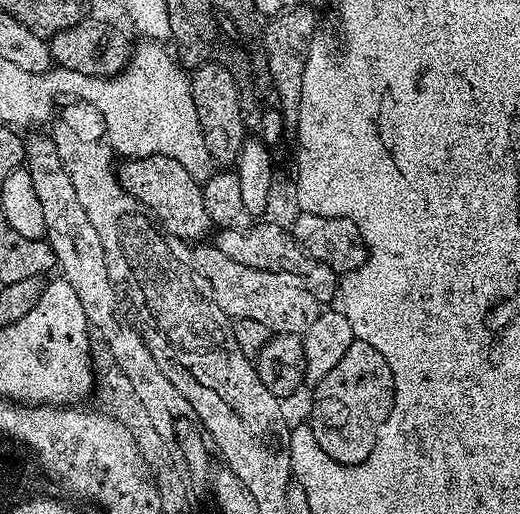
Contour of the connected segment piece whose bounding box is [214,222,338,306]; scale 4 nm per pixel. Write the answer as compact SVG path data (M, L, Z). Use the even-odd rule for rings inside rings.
M256 222L252 227L242 230L221 228L215 234L217 235L214 237L215 246L218 250L222 250L222 254L226 254L226 258L234 258L234 262L242 262L242 266L254 266L267 272L278 272L285 278L291 278L299 282L306 290L310 290L310 294L314 294L314 298L320 301L321 305L331 305L328 303L331 300L333 303L337 299L337 273L332 272L330 266L318 262L318 258L306 254L306 250L292 237L287 227L279 228L276 224Z

